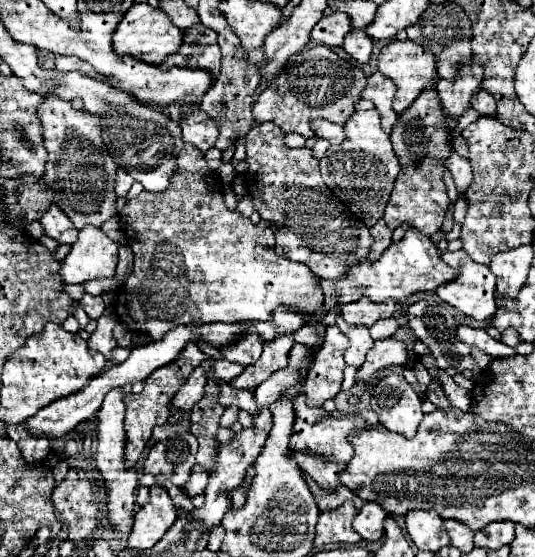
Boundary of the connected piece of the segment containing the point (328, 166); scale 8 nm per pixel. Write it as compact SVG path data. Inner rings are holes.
M377 110L355 112L345 122L347 140L341 146L331 146L321 158L321 176L333 194L367 226L373 226L381 216L383 208L393 190L395 178L401 172L397 154L393 152L389 132L381 126L381 114Z

